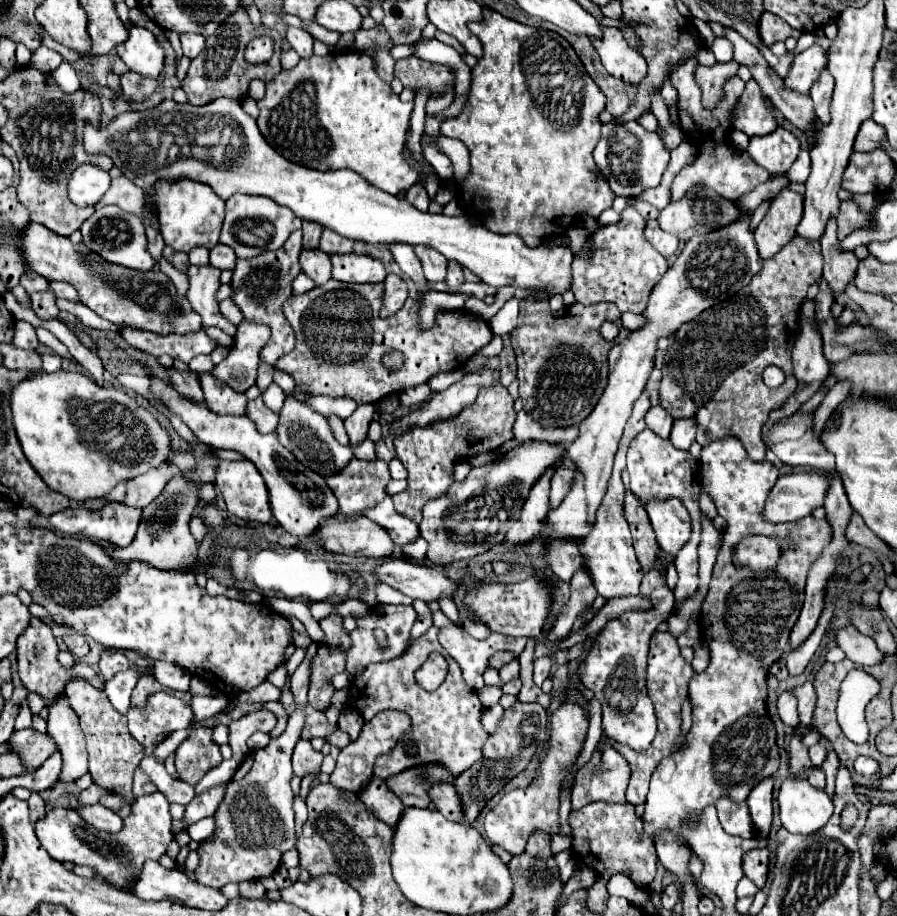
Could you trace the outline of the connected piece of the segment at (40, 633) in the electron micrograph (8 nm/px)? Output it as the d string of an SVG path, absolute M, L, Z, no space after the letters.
M32 618L30 624L26 626L26 630L20 634L18 638L18 644L16 644L16 650L18 650L18 674L20 674L20 680L24 682L24 686L30 690L30 692L38 692L44 696L46 704L50 704L66 686L68 680L72 680L72 676L80 676L80 678L86 678L88 682L92 682L94 686L98 684L98 674L90 668L90 666L84 666L84 664L76 664L72 666L70 670L62 668L56 654L58 654L58 646L56 646L56 638L50 630L48 624L44 624L40 618Z

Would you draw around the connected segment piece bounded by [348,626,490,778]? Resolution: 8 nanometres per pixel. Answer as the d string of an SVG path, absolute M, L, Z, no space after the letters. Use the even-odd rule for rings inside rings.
M432 626L426 634L422 634L400 658L390 662L378 662L370 664L362 674L352 678L350 686L350 706L358 710L364 720L370 720L374 714L382 710L400 710L406 712L412 718L410 732L398 742L398 746L384 756L376 758L374 774L380 778L394 776L396 772L402 772L404 768L422 764L422 762L440 762L450 772L460 774L468 770L474 762L480 762L484 758L482 748L490 734L482 728L482 704L476 696L476 692L468 690L468 686L462 680L462 672L456 660L444 652L444 648L438 642L438 628ZM430 652L440 652L448 660L448 674L446 680L440 684L434 692L412 692L412 676L414 672L424 664Z

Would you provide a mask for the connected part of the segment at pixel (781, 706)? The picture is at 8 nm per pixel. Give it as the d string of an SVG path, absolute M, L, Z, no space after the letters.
M788 692L780 694L776 706L778 706L778 716L786 726L796 726L800 722L798 714L796 714L796 698L792 694L788 694Z

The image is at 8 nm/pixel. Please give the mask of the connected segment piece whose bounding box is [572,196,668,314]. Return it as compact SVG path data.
M638 196L628 198L622 220L606 224L590 234L590 250L574 254L572 260L572 292L580 304L598 304L600 300L614 302L620 312L640 314L648 302L650 290L668 270L666 258L644 240L646 220L634 208Z

